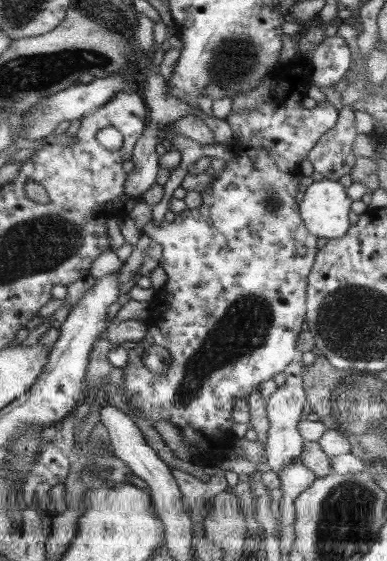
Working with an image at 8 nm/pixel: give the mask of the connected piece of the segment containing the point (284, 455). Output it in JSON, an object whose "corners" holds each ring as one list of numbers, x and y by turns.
{"corners":[[297,358,284,370,285,382,283,385,277,386,275,391,269,396,266,402,266,415,269,421,268,435,264,446,264,462,269,466,269,470,278,474,283,470,284,466,298,460,300,455,303,438,297,432,297,422,304,416,301,415,301,410,305,406,305,395,302,387,302,372,304,369,303,363]]}

